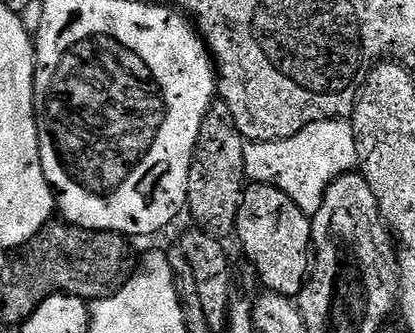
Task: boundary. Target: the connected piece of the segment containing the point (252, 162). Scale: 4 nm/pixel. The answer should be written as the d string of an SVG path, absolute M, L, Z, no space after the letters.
M332 118L319 124L307 124L303 132L295 132L295 136L287 140L245 143L246 179L287 192L299 209L310 216L319 212L329 185L339 176L356 171L358 166L357 141L349 120Z

